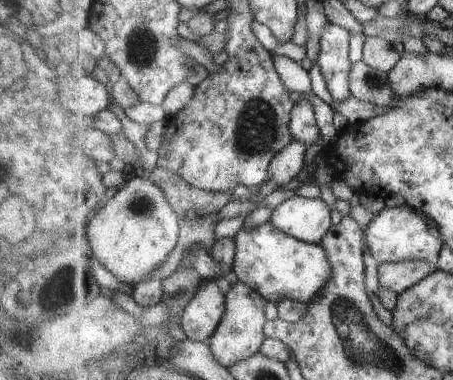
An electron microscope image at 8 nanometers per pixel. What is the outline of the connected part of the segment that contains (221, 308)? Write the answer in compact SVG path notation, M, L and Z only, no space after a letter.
M213 280L204 282L199 293L181 315L182 327L187 337L198 342L209 343L220 328L223 315L227 313L226 293Z

